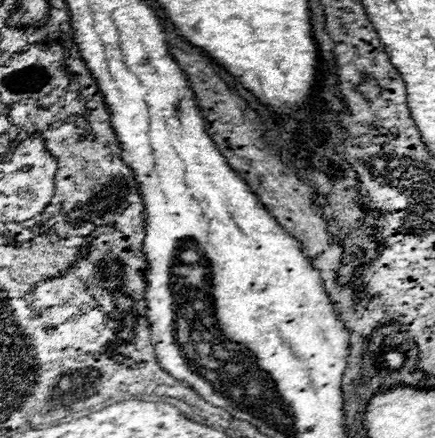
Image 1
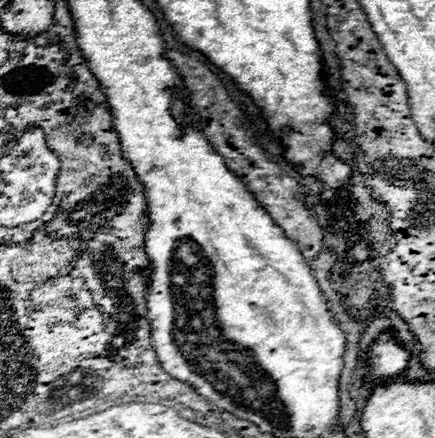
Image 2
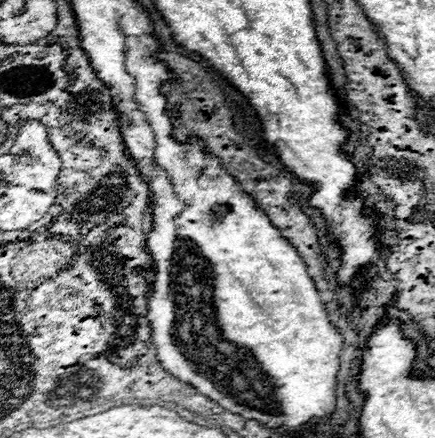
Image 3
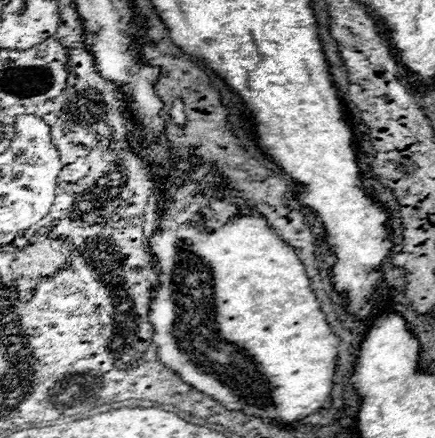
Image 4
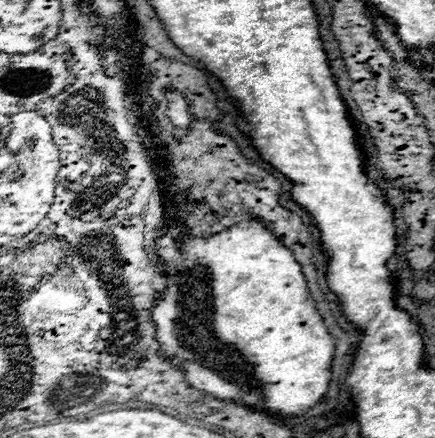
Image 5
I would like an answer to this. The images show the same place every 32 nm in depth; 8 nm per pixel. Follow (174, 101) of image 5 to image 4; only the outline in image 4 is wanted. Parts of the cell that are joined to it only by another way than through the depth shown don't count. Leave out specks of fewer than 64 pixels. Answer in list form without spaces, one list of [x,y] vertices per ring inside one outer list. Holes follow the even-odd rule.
[[[176,98],[172,104],[170,104],[170,110],[168,110],[168,116],[174,120],[174,124],[178,126],[184,126],[186,124],[186,114],[184,114],[184,102],[180,98]]]

